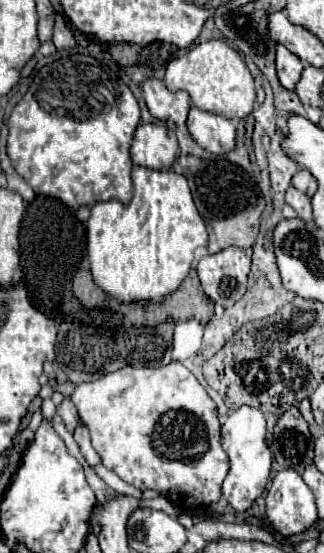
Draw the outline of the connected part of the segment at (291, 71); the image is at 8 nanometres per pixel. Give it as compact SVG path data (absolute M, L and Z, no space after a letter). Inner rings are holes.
M277 45L277 75L285 89L289 89L289 91L295 89L297 81L301 79L303 67L305 65L301 63L301 59L297 59L297 55L293 55L283 45Z

